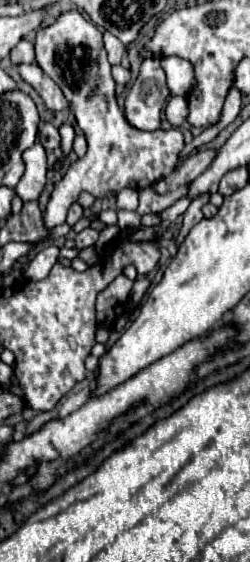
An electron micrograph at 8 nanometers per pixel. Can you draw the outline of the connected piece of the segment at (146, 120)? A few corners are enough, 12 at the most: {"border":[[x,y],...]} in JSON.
{"border":[[146,58],[126,96],[126,120],[156,130],[170,90],[158,58]]}

